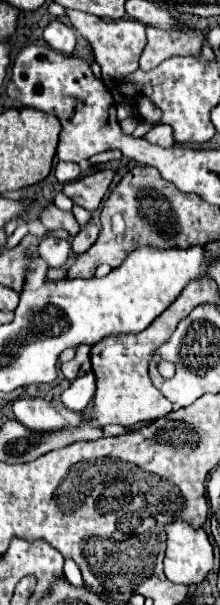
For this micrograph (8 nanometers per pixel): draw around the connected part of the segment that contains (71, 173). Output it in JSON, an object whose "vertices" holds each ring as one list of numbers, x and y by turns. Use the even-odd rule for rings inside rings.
{"vertices":[[58,161,56,169,54,169,56,179,78,179,80,177,80,167,76,163,64,163]]}

